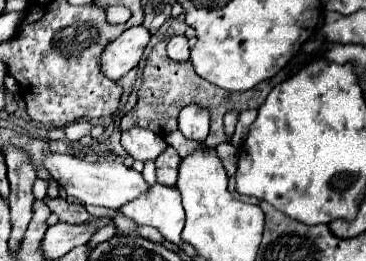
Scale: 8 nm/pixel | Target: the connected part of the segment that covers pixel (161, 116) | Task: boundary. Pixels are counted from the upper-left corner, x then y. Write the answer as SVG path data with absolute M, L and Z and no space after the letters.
M165 40L157 42L151 48L151 52L147 56L147 62L145 62L141 88L137 92L139 100L137 100L135 108L121 118L121 130L127 130L131 126L141 126L141 128L147 128L147 130L151 130L159 136L167 136L169 132L177 130L179 110L187 104L197 104L197 106L203 106L211 112L211 146L219 146L221 142L227 140L227 136L223 132L223 114L227 110L243 112L243 110L249 110L249 108L259 108L265 102L267 94L271 92L271 82L269 80L257 84L249 92L229 92L229 90L217 88L211 82L197 76L191 62L181 64L181 62L169 60L169 56L165 54L165 48L167 48Z

